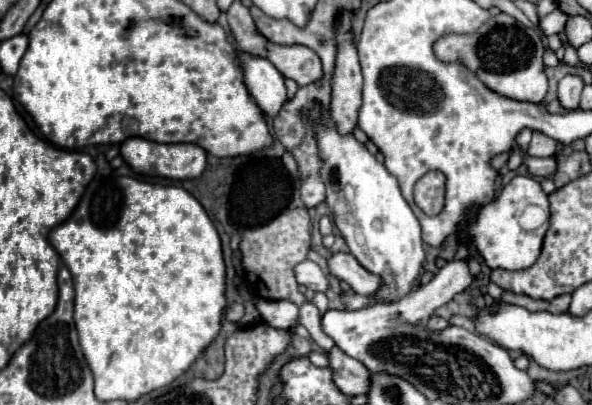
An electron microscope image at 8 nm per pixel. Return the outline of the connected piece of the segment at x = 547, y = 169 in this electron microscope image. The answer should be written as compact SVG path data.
M526 157L524 163L526 163L530 175L534 175L534 177L550 177L550 175L556 175L556 171L558 171L558 165L556 165L554 157L548 157L548 159Z

